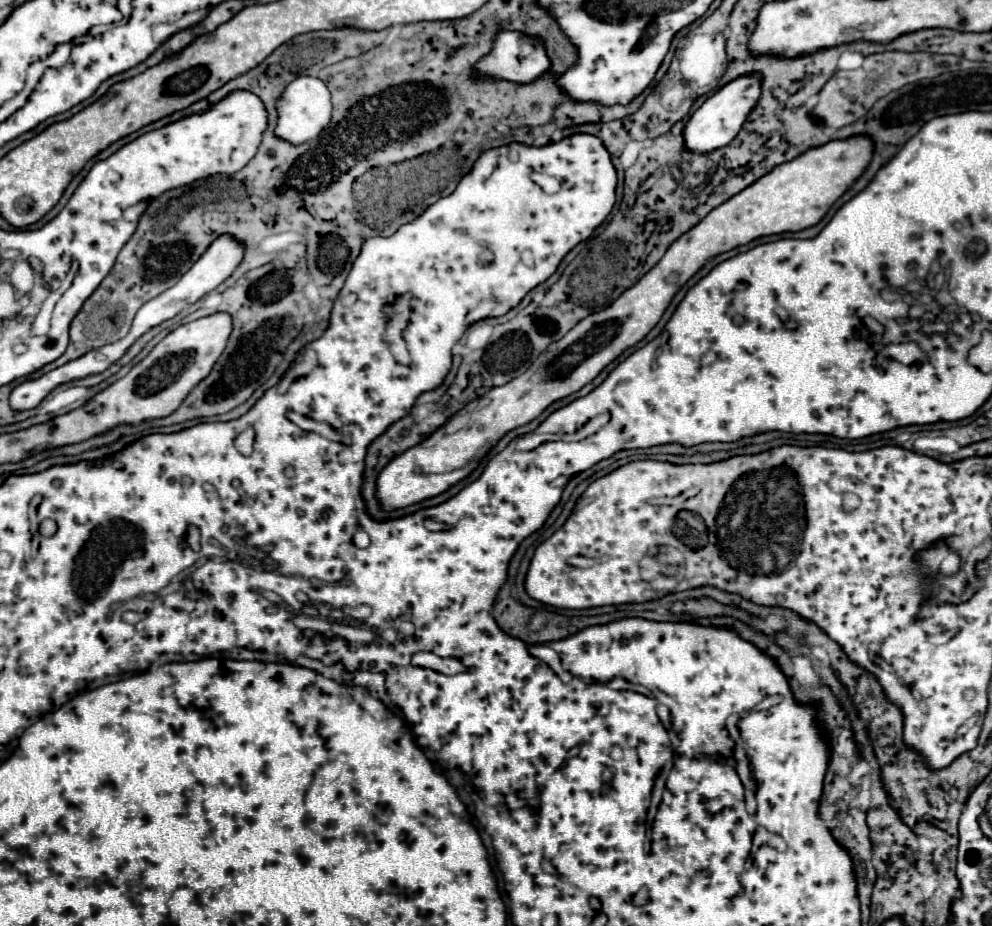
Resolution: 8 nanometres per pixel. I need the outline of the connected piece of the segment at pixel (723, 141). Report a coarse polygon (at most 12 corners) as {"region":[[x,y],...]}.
{"region":[[760,74],[712,94],[684,124],[684,148],[730,144],[760,98]]}

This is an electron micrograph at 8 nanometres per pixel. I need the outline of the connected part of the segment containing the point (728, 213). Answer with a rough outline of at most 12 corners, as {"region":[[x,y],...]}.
{"region":[[866,136],[776,166],[708,214],[524,376],[390,460],[386,512],[468,477],[484,444],[578,392],[722,252],[818,224],[866,170]]}

